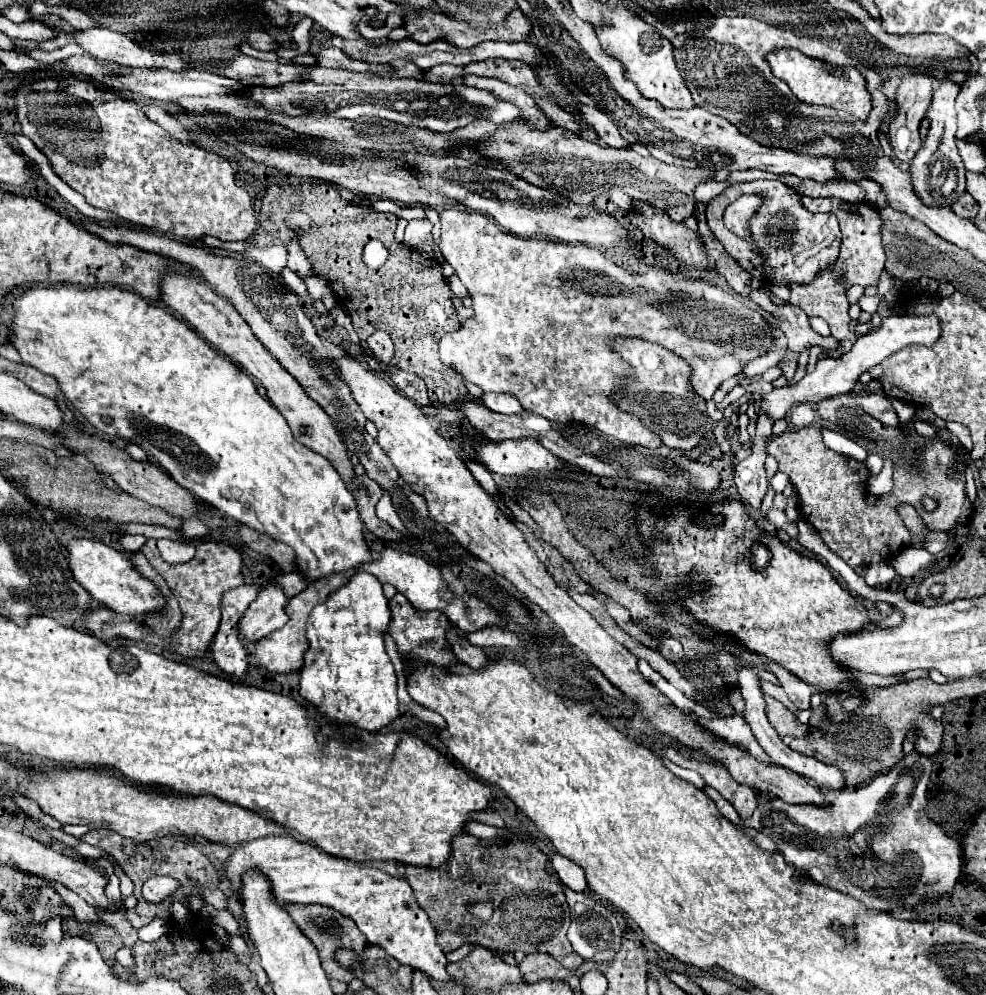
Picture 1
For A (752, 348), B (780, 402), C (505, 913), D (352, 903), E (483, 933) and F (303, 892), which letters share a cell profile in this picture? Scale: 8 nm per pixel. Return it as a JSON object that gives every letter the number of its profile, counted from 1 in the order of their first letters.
{"A":1,"B":2,"C":3,"D":4,"E":3,"F":4}

